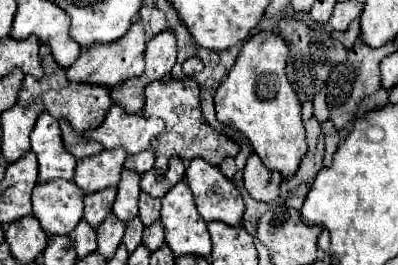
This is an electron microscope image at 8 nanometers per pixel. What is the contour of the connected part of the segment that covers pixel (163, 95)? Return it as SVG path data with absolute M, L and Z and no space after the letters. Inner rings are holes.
M190 78L184 80L166 80L166 82L152 82L148 84L146 92L144 92L144 108L142 114L144 116L158 116L166 122L164 132L152 142L152 152L156 156L156 168L166 170L168 168L168 160L172 156L178 156L182 160L194 160L194 158L204 158L210 164L218 166L224 158L228 156L236 156L240 146L230 140L224 134L218 134L216 130L212 130L206 120L202 118L200 112L200 102L198 102L198 84Z

